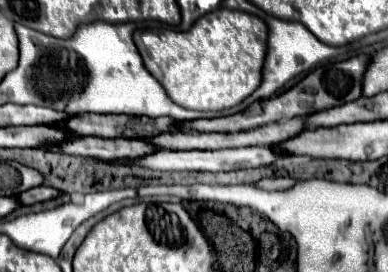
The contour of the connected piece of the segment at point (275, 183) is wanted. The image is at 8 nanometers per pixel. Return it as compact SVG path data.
M270 177L270 179L260 179L256 183L252 183L254 187L262 187L264 191L268 189L290 189L296 181L294 179L286 179L286 177Z

